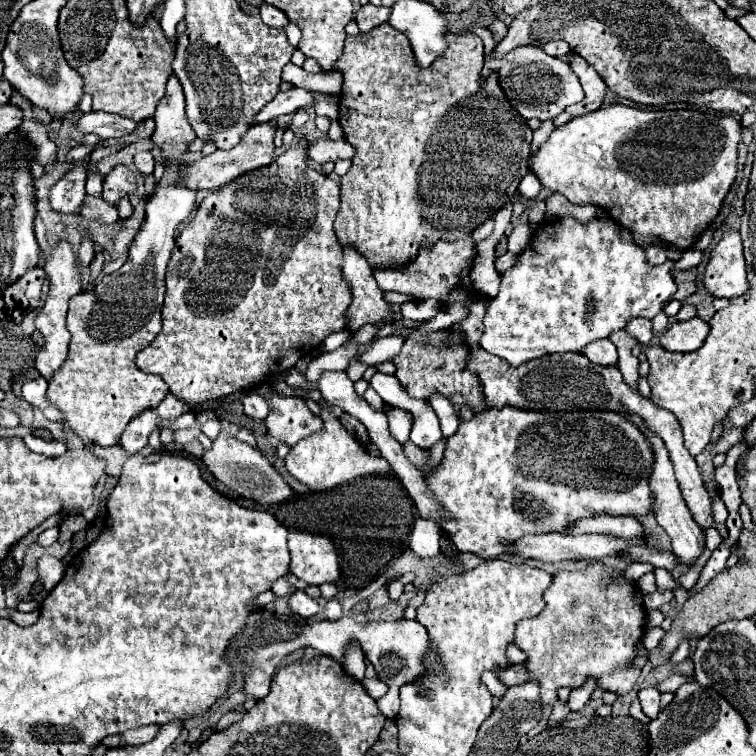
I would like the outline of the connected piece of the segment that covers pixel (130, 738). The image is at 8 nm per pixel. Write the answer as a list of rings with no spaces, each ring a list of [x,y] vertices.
[[[140,726],[116,736],[108,736],[102,740],[102,744],[106,748],[122,748],[122,746],[138,746],[138,744],[146,744],[150,740],[156,738],[160,726]]]

